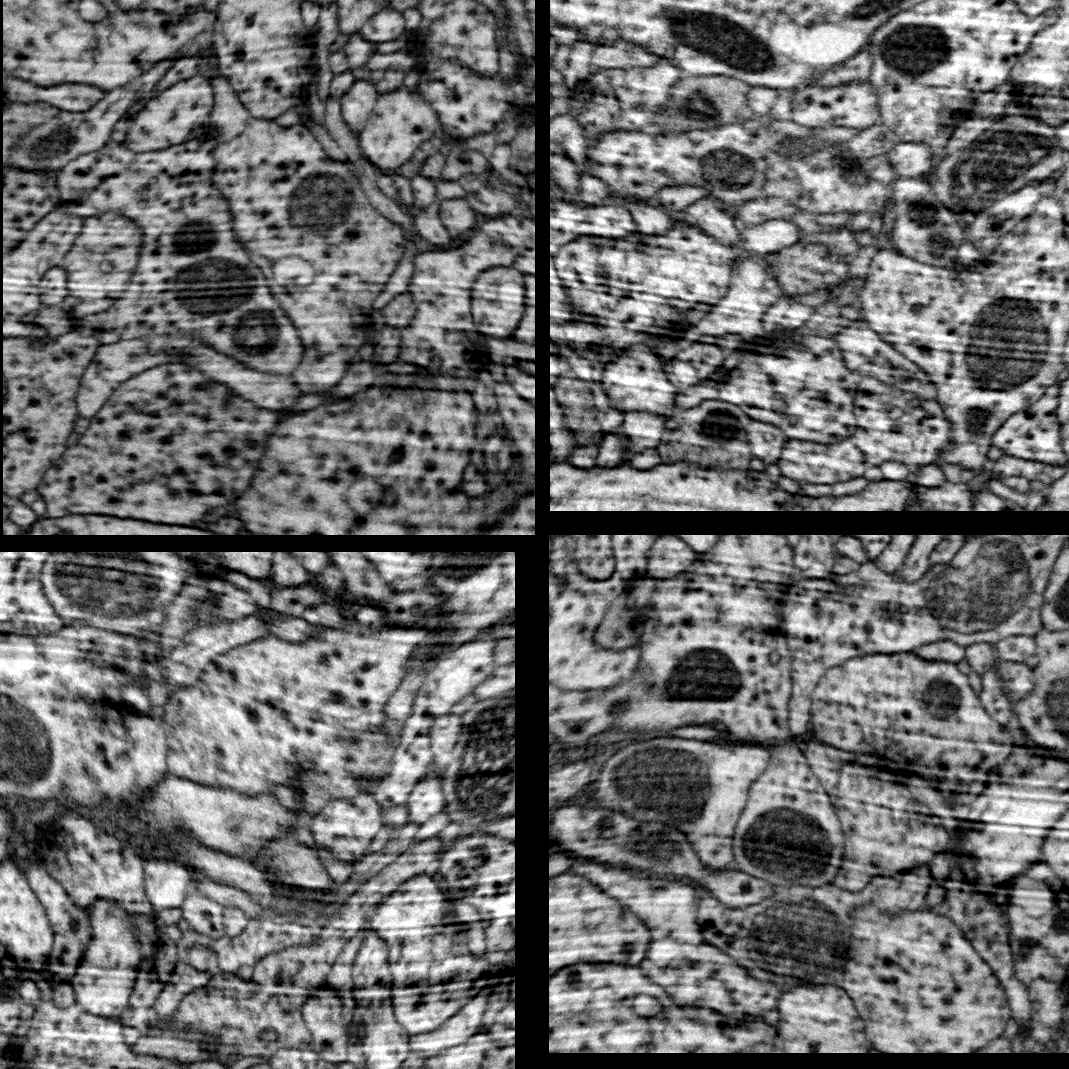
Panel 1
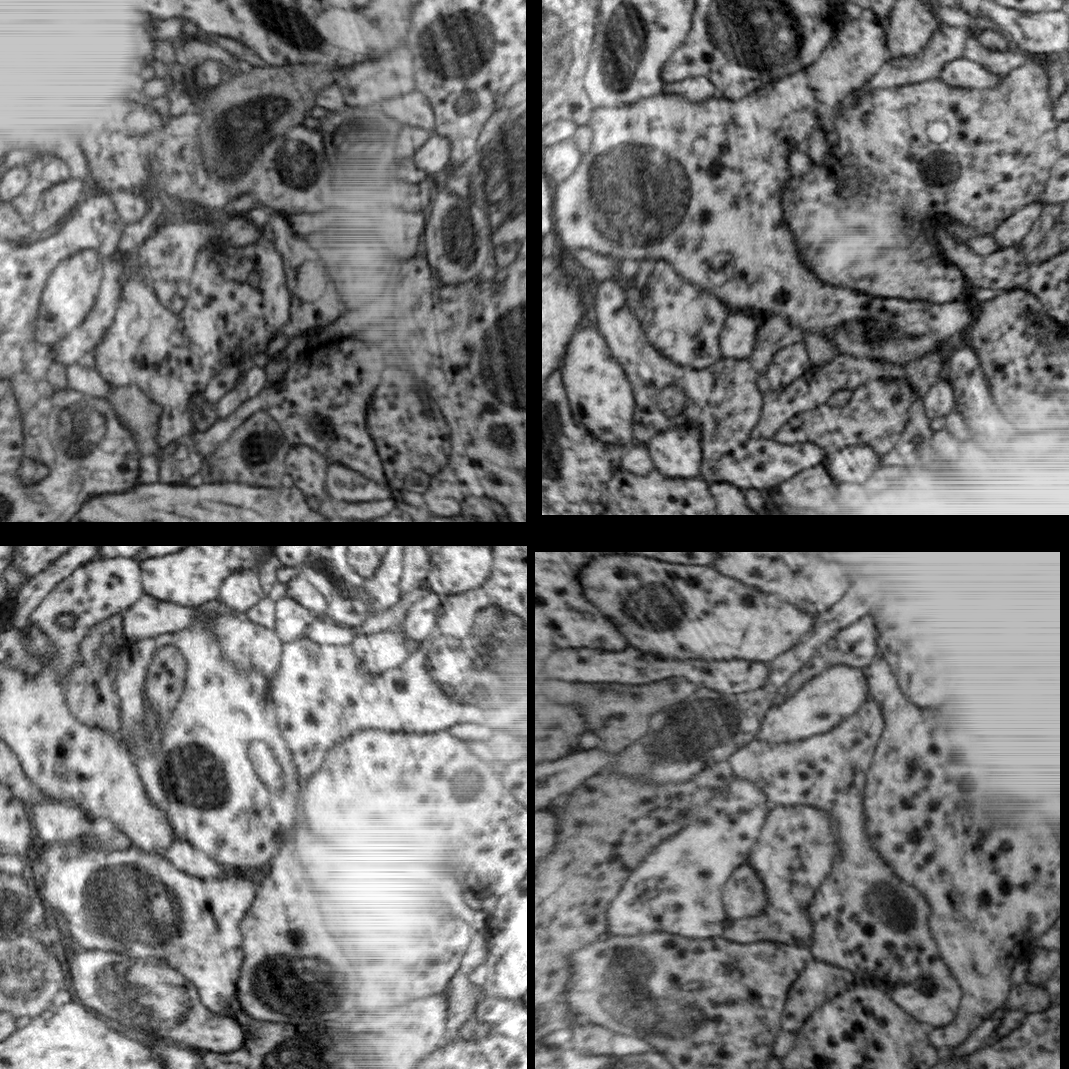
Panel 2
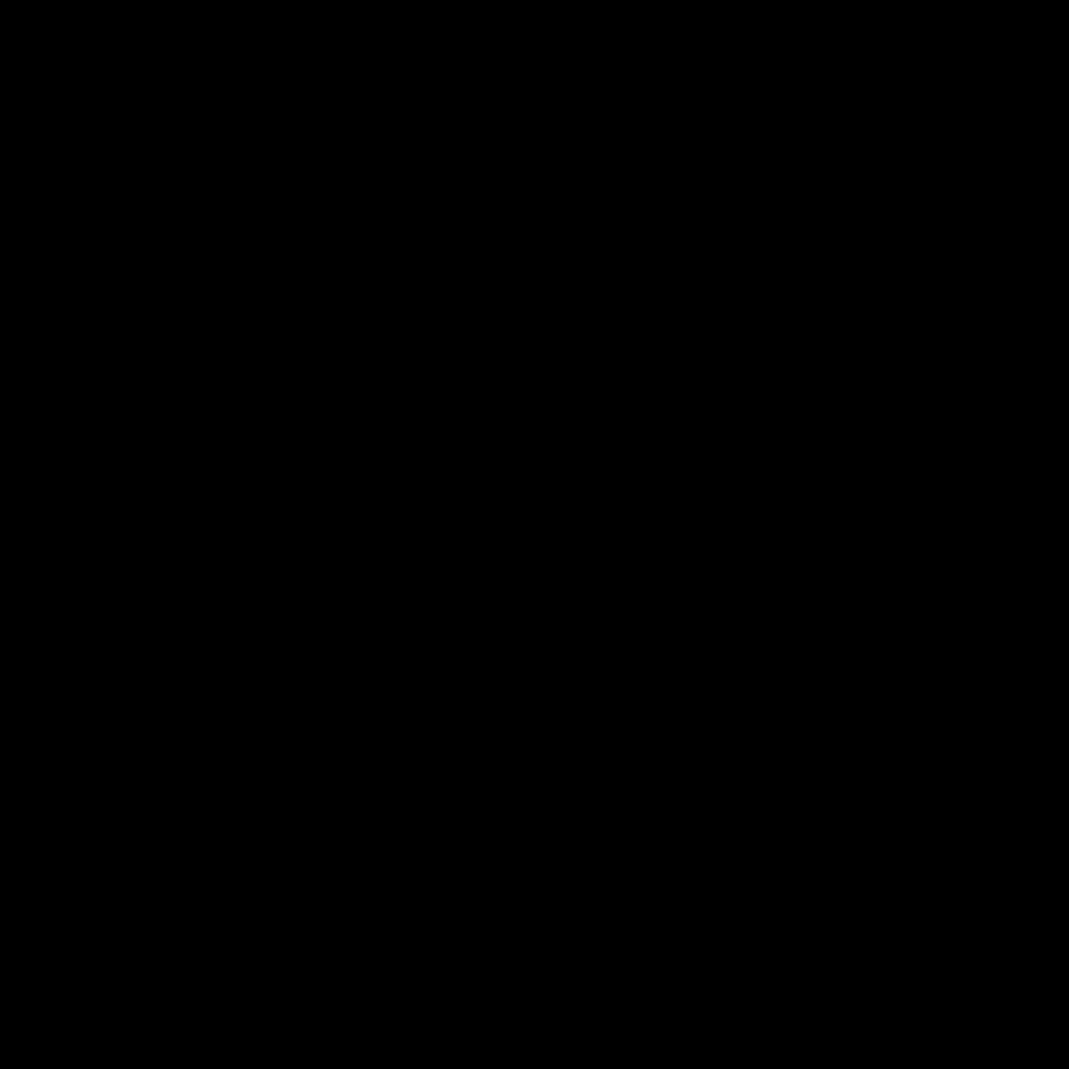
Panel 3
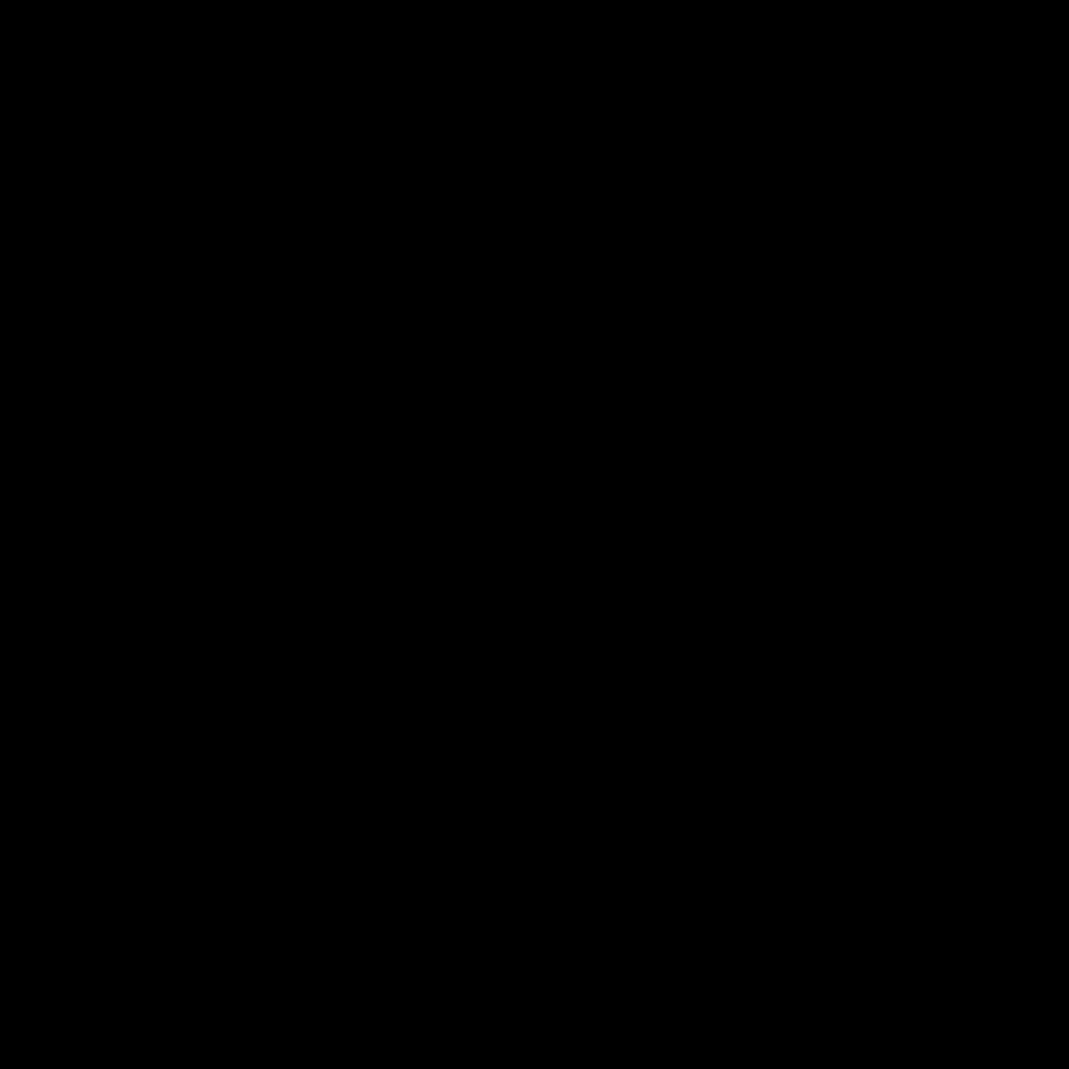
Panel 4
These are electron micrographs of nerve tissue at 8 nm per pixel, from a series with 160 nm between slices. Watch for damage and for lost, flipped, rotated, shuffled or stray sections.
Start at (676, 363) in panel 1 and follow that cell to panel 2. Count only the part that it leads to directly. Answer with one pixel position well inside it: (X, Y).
(255, 383)

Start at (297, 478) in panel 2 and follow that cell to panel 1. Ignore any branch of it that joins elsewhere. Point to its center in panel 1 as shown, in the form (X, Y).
(766, 440)

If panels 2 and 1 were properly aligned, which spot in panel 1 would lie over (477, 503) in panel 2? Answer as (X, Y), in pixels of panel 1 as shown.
(941, 488)

